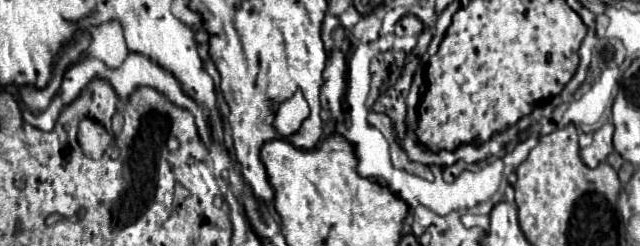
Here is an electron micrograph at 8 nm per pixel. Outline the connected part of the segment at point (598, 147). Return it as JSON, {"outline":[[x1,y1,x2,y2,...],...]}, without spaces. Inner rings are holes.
{"outline":[[605,123,593,133,593,143,581,149,581,159,587,167,595,169,607,159,609,153,613,153,613,123]]}

